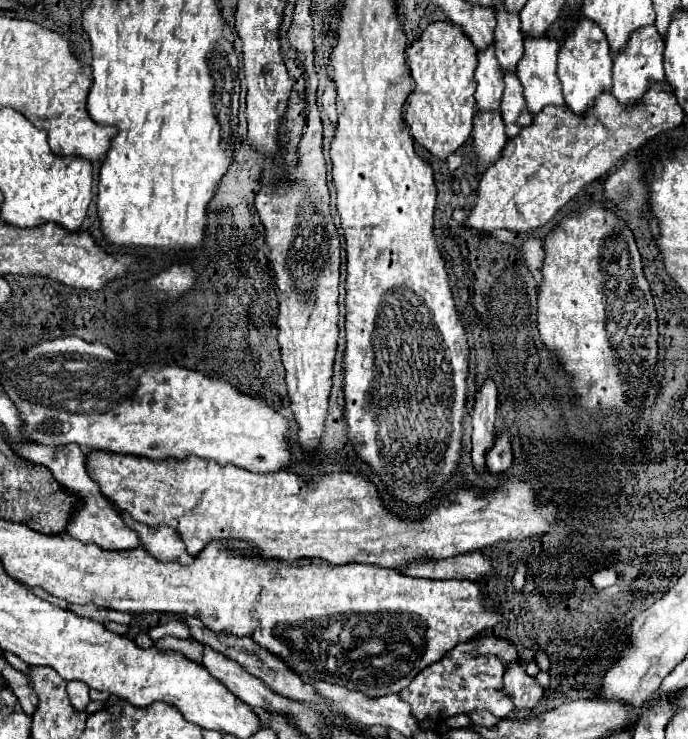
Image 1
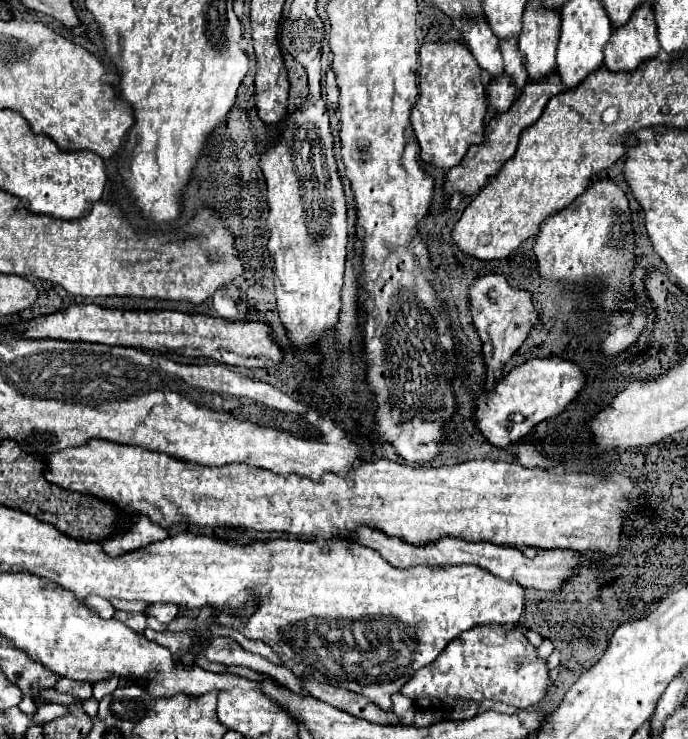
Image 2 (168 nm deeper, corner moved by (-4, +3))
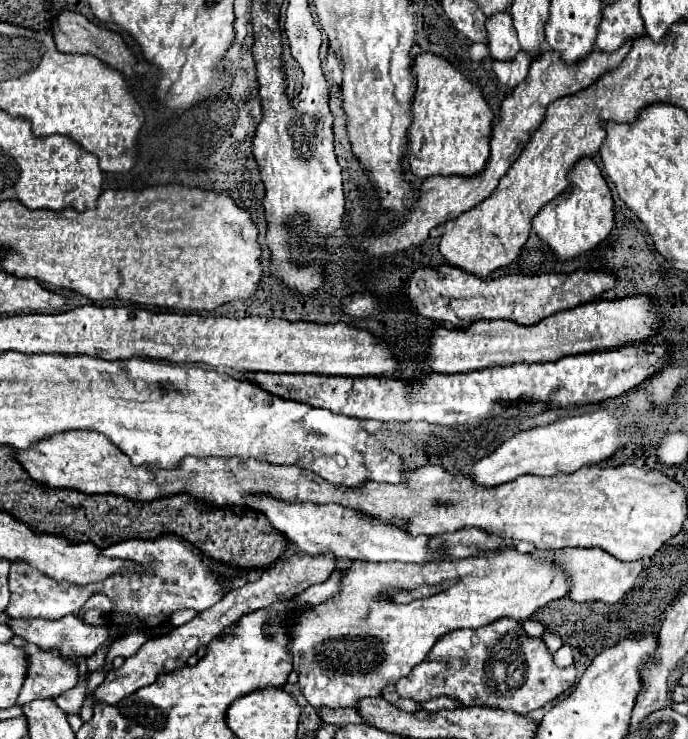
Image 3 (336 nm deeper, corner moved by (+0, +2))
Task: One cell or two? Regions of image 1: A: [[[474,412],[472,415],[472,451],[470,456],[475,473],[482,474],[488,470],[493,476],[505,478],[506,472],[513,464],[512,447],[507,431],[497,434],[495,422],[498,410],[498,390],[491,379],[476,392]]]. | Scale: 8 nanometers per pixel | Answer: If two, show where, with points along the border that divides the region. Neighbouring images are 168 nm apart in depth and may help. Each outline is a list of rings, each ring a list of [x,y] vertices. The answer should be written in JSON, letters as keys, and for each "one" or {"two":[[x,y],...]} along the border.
{"A":{"two":[[497,434],[492,446],[485,454],[487,469]]}}

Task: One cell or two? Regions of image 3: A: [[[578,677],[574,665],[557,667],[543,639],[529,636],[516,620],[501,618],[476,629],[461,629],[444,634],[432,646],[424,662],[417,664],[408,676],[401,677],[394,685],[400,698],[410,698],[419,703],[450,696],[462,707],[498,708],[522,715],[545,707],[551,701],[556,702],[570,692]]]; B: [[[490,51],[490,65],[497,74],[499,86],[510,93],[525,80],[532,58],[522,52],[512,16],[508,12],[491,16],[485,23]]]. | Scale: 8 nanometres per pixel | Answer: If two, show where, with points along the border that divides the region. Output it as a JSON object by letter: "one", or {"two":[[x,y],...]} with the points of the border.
{"A":"one","B":{"two":[[520,50],[508,61],[491,61]]}}

